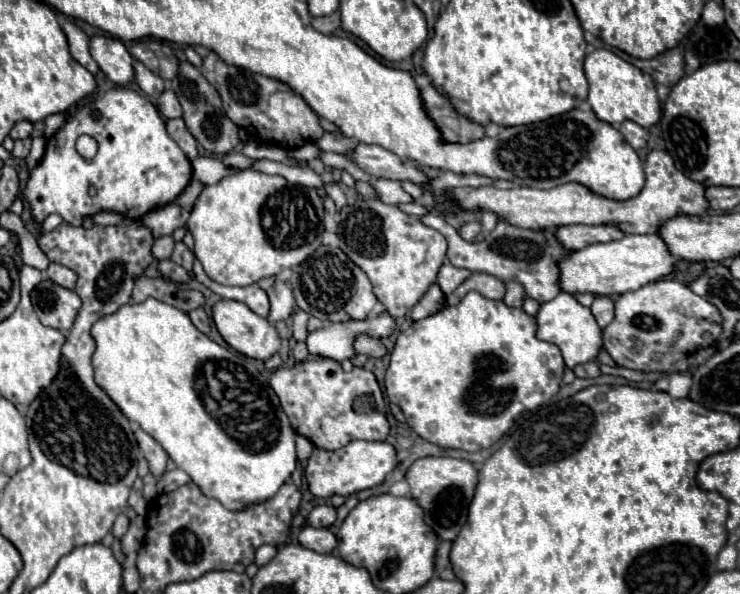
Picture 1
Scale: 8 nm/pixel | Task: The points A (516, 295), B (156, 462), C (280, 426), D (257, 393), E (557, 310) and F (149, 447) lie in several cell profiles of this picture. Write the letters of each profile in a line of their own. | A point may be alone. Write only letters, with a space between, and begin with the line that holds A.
A
B F
C D
E

